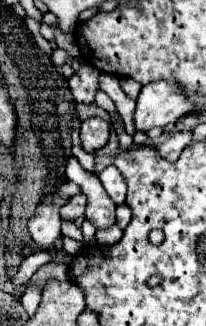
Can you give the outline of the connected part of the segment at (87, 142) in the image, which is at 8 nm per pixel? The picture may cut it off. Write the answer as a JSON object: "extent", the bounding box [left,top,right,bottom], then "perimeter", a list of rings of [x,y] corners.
{"extent":[81,116,111,154],"perimeter":[[[99,116],[87,118],[81,124],[81,144],[91,154],[107,144],[109,134],[111,134],[111,122],[103,120]]]}

